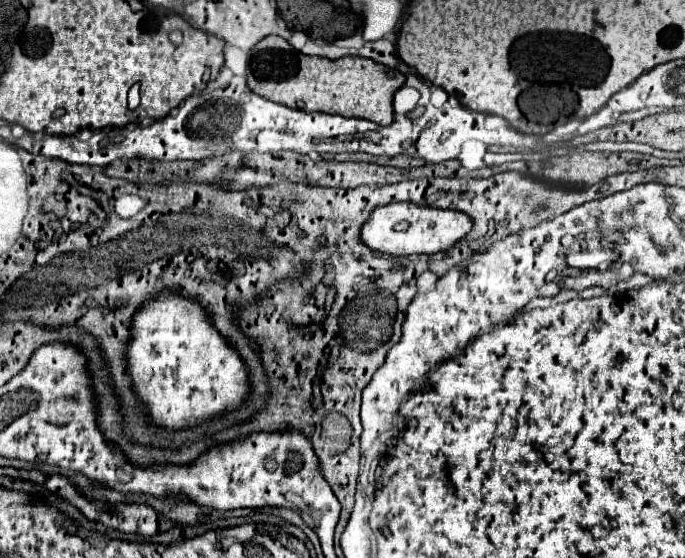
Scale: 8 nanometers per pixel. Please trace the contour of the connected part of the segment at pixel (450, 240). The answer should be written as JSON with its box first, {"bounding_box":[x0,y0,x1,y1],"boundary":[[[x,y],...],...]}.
{"bounding_box":[360,202,472,256],"boundary":[[[394,202],[376,208],[368,222],[362,226],[360,238],[366,246],[380,254],[406,256],[406,254],[436,254],[452,248],[460,238],[468,236],[472,230],[472,218],[456,210],[436,210],[428,206],[416,206],[408,202]]]}

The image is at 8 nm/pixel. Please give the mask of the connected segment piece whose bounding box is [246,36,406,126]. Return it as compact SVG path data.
M266 36L250 52L250 66L246 70L252 92L282 102L304 112L326 112L348 118L364 118L382 126L394 120L392 96L406 82L404 74L386 68L378 62L360 56L344 56L328 60L320 56L306 56L296 52L284 38Z

